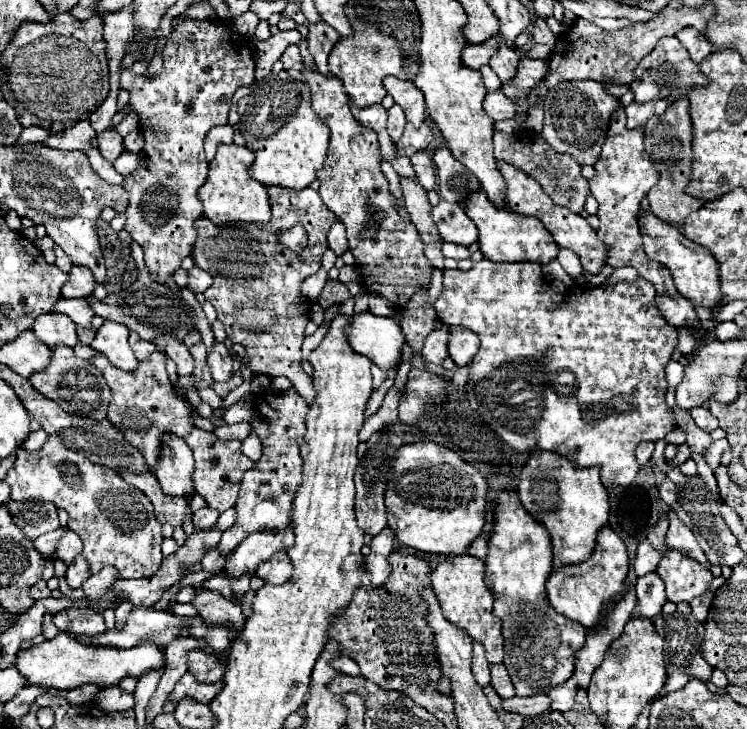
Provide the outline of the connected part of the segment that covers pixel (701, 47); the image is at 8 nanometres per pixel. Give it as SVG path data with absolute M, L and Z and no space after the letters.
M684 27L676 33L676 37L680 39L680 43L688 49L690 57L694 63L700 63L706 55L710 55L710 51L714 49L714 45L694 27Z

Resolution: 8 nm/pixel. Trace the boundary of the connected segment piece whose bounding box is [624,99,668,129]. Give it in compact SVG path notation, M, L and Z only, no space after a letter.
M658 99L658 101L650 101L650 103L642 103L642 105L632 101L628 107L624 107L626 117L628 117L626 127L628 127L628 129L642 127L642 125L646 125L646 121L648 121L650 117L654 117L654 115L662 115L662 113L666 111L666 107L668 107L668 103L662 101L662 99Z

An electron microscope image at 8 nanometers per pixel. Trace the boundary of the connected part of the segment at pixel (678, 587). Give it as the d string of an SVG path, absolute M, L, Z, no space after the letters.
M666 551L656 573L666 583L666 597L672 603L692 601L694 597L704 595L714 579L700 563L686 559L678 551Z

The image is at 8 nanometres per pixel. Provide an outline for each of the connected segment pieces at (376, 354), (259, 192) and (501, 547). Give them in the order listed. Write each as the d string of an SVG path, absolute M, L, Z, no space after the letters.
M372 313L354 315L354 323L348 327L350 347L362 355L366 355L380 369L398 369L402 363L402 347L406 343L402 327L392 317L376 317Z
M218 145L214 161L210 161L208 179L200 187L198 197L204 205L204 217L212 223L234 223L234 221L254 221L254 223L268 223L270 221L270 203L268 203L268 189L250 179L248 167L254 161L254 153L248 147L240 145Z
M502 493L498 497L498 509L496 509L496 523L492 531L492 539L488 541L488 557L486 563L486 585L496 597L494 603L494 615L502 619L502 631L504 631L504 665L512 677L512 683L516 687L518 697L530 697L538 693L548 693L552 687L564 683L574 673L576 653L586 643L586 629L578 625L576 621L566 619L564 615L554 615L554 609L548 603L546 595L546 581L552 573L552 545L548 531L538 525L526 509L520 507L520 499L516 493Z

